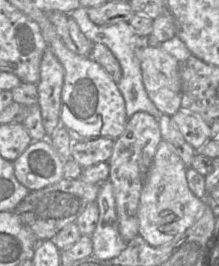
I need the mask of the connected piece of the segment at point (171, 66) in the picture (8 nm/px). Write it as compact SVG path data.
M159 44L136 49L136 57L140 61L143 84L149 98L162 114L174 115L181 108L180 62Z

